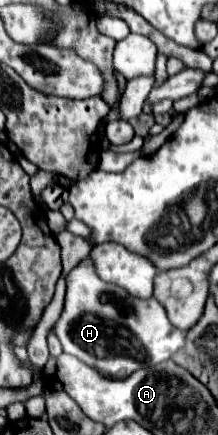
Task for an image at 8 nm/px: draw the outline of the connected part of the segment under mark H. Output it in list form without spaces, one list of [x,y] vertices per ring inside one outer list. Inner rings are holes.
[[[90,258],[82,260],[66,276],[64,310],[54,330],[66,354],[76,356],[106,378],[126,378],[140,368],[170,360],[186,338],[182,330],[170,324],[164,306],[156,298],[140,300],[120,286],[102,282]]]

